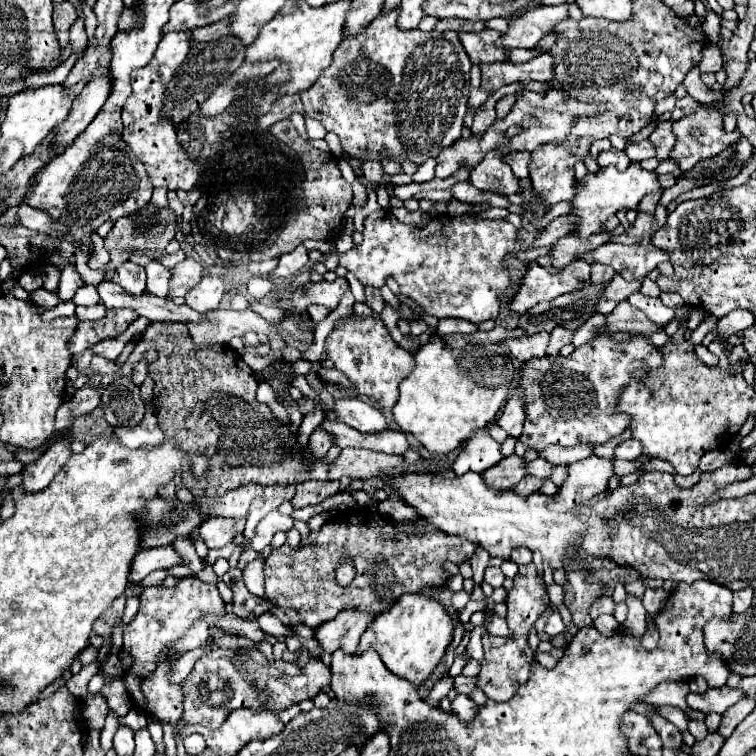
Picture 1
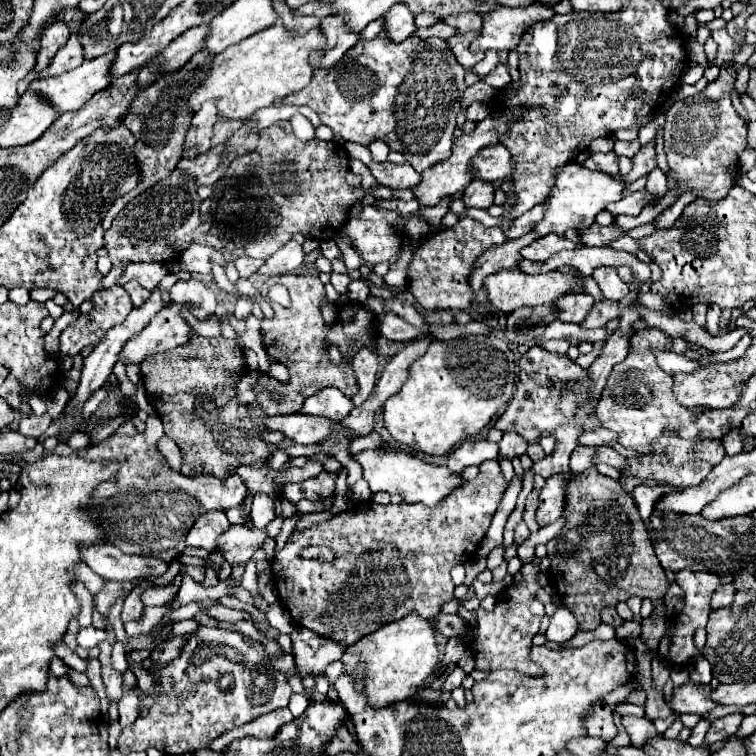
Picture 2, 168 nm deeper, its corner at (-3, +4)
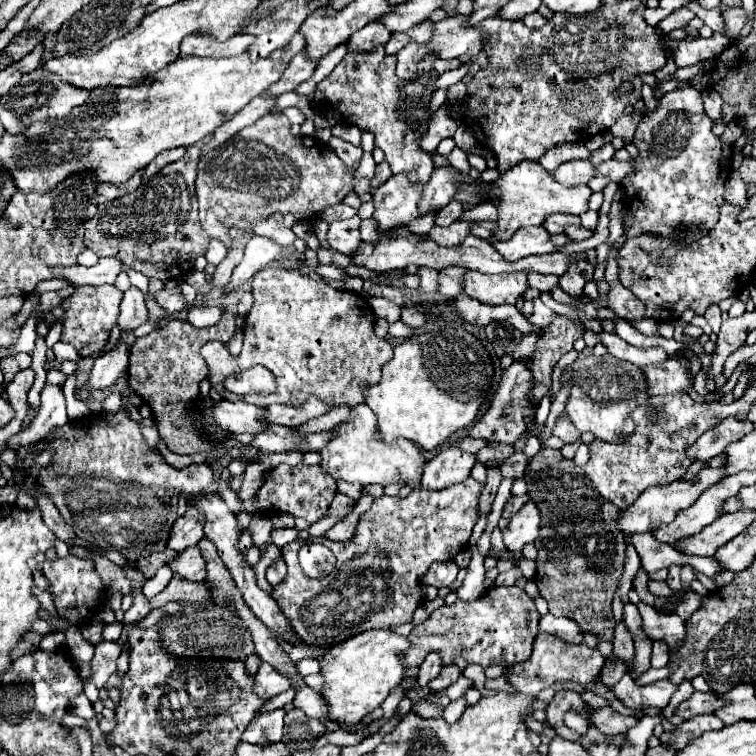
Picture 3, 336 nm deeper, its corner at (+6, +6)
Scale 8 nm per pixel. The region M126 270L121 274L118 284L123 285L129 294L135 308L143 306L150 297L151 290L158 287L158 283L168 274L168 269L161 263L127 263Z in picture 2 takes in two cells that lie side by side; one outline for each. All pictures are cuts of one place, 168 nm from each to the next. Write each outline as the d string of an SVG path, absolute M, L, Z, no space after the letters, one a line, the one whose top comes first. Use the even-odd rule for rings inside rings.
M127 263L126 270L121 274L118 284L127 284L130 280L136 280L141 286L144 286L146 290L154 290L158 287L158 283L164 279L164 276L168 274L168 269L161 263Z
M130 280L127 284L123 284L124 291L129 294L132 301L132 305L135 308L143 306L144 302L150 297L151 291L146 290L144 286L141 286L140 283L137 283L136 280Z

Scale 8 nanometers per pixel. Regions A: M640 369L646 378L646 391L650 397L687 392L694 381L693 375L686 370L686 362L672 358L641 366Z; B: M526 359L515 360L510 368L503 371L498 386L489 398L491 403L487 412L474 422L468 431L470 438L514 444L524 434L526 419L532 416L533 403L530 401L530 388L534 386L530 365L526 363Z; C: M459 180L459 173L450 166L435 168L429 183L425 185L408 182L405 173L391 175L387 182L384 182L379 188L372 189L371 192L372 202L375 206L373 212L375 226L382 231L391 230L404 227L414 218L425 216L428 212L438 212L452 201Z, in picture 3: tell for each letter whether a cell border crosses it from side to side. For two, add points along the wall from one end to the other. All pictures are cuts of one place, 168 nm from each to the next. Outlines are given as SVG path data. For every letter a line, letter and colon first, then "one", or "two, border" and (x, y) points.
A: one
B: one
C: two, border (422, 185), (421, 197), (417, 203), (419, 215)

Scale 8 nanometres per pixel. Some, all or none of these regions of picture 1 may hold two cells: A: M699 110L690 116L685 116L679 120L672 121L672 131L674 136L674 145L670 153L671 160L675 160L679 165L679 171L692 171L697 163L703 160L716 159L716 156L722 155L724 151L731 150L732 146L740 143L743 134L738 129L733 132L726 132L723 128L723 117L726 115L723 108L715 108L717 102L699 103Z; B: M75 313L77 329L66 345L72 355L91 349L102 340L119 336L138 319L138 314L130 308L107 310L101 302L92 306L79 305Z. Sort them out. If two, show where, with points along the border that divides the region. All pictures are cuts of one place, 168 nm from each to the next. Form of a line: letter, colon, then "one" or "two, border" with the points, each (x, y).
A: one
B: two, border (107, 310), (100, 318), (92, 321), (80, 320), (78, 322)

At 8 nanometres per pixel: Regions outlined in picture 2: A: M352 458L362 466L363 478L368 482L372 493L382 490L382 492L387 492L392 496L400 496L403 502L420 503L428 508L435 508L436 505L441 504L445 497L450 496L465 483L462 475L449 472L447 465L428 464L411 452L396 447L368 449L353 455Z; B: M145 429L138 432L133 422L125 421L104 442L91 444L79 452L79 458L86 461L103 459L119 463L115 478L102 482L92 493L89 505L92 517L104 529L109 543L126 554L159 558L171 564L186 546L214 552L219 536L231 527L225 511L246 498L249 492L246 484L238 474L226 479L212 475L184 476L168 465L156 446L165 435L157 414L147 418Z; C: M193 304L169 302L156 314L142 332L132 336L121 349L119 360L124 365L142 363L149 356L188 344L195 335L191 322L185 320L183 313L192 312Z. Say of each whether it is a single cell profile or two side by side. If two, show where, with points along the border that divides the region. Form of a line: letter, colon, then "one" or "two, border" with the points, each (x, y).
A: one
B: two, border (224, 511), (208, 510), (200, 515), (193, 522), (185, 536), (185, 543), (187, 545)
C: one

